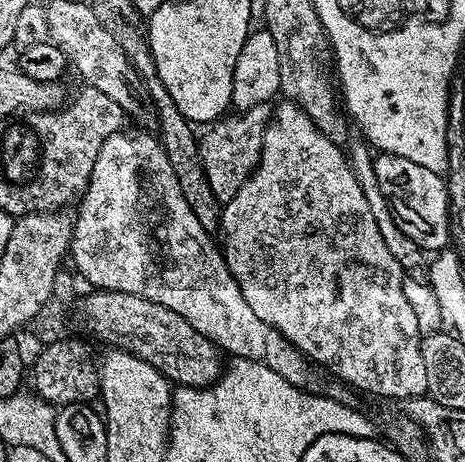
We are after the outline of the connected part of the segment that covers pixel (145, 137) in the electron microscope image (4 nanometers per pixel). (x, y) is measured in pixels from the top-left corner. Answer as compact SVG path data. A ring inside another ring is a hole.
M120 131L106 137L97 151L87 189L77 205L79 214L74 214L71 227L69 261L75 264L74 272L80 278L83 276L91 284L88 286L95 289L141 295L141 299L149 299L169 307L169 311L177 311L185 323L201 331L201 335L219 346L224 354L231 353L227 355L232 358L259 361L277 371L277 375L281 375L281 379L290 385L307 389L316 372L312 362L291 345L281 331L253 315L227 267L220 246L211 242L212 234L205 232L189 203L185 203L185 195L181 195L181 183L177 183L177 175L173 175L167 152L150 132L127 132Z

